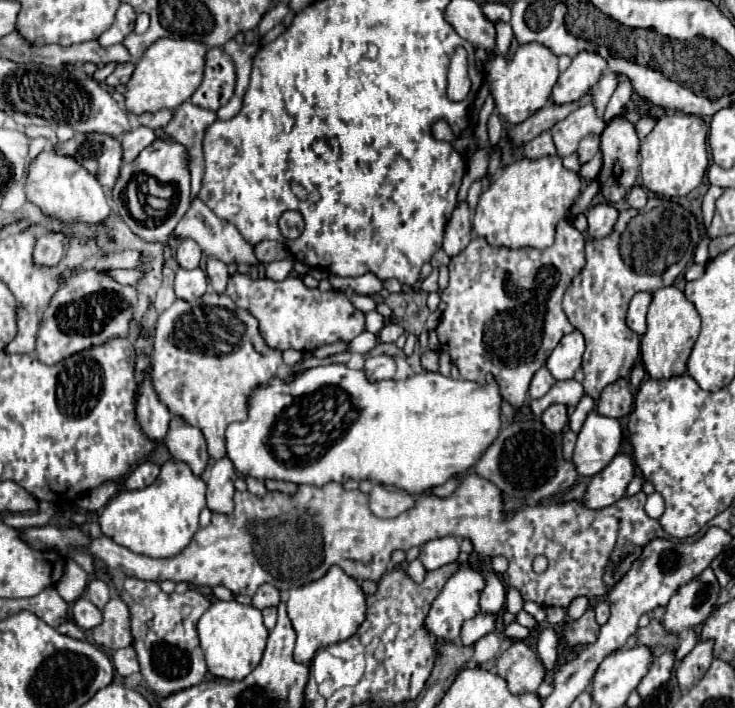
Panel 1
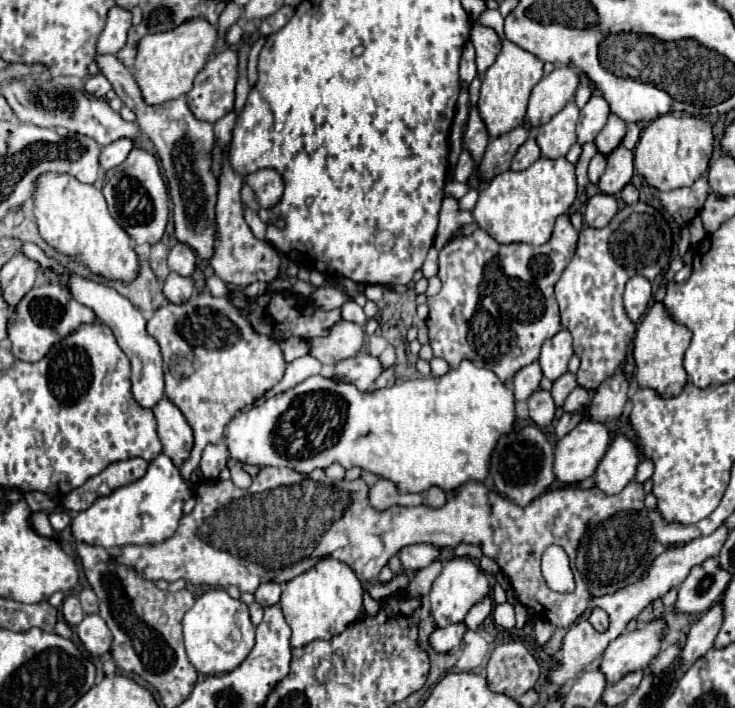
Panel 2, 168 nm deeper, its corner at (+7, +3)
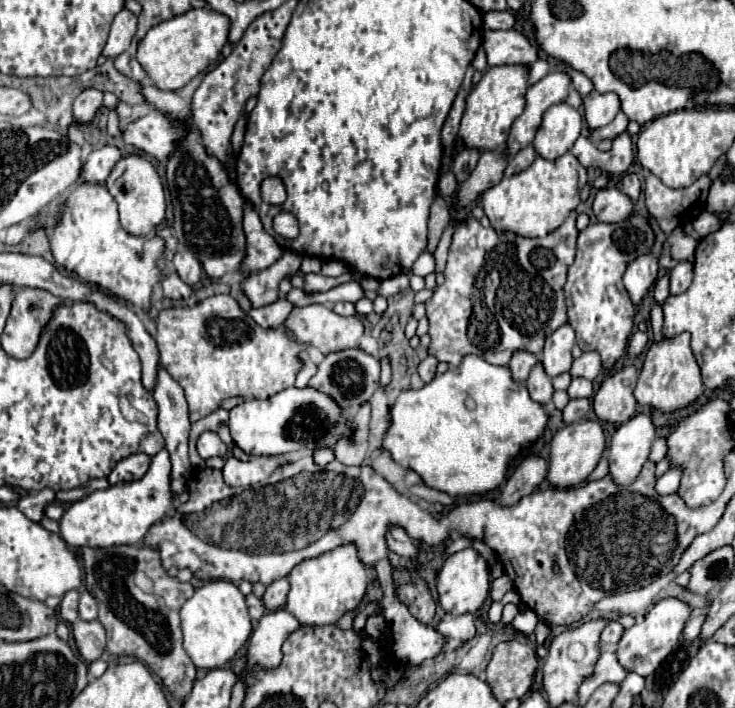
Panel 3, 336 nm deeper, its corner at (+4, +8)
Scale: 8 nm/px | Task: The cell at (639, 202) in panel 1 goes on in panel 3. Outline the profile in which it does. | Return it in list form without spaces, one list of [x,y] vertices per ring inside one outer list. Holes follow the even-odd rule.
[[[624,173],[624,177],[622,177],[622,193],[626,193],[632,201],[636,201],[638,199],[638,195],[640,195],[640,179],[634,175],[634,173]]]

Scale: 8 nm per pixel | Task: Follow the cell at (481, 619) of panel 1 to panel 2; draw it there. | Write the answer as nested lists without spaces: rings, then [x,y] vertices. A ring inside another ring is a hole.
[[[463,622],[445,626],[445,628],[435,628],[435,632],[431,634],[431,644],[437,652],[455,650],[455,648],[459,648],[465,632],[467,632],[467,628],[463,626]]]

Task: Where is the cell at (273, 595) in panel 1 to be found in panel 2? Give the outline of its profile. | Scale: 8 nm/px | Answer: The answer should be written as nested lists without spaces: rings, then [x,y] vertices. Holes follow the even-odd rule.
[[[265,582],[265,584],[261,584],[259,588],[257,588],[257,592],[255,592],[255,602],[259,602],[261,606],[273,606],[273,604],[277,604],[279,602],[279,596],[281,596],[281,588],[279,588],[279,584],[275,584],[275,582]]]

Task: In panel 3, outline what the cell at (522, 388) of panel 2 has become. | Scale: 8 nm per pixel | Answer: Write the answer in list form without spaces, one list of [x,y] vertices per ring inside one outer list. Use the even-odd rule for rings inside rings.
[[[526,351],[514,353],[514,357],[510,359],[510,365],[508,365],[510,371],[512,371],[512,375],[514,375],[514,381],[518,381],[518,383],[526,381],[528,375],[530,375],[530,369],[536,363],[538,363],[538,357],[532,355],[532,353],[526,353]]]

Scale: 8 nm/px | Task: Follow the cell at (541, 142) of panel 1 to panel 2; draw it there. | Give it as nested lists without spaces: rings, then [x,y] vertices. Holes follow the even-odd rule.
[[[531,136],[519,150],[517,154],[513,156],[513,164],[511,164],[511,170],[525,170],[527,166],[531,166],[537,158],[541,156],[541,150],[535,142],[535,136]]]

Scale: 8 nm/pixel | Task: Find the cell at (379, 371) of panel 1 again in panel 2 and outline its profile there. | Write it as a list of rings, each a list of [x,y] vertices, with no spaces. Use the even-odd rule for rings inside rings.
[[[357,354],[353,358],[337,362],[333,378],[339,378],[343,382],[351,382],[359,390],[365,392],[365,390],[369,390],[375,384],[375,380],[379,378],[381,372],[383,372],[383,366],[381,366],[381,362],[375,356]]]

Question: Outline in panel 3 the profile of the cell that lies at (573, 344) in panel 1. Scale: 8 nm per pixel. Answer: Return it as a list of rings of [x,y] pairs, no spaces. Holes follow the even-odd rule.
[[[568,323],[556,329],[546,339],[546,345],[542,351],[542,365],[548,377],[556,377],[570,369],[572,347],[574,347],[574,329]]]

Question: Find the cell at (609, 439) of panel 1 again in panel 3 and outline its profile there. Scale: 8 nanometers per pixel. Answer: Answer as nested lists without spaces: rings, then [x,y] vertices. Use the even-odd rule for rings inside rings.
[[[584,419],[584,421],[578,421],[578,423],[566,425],[564,429],[560,429],[554,435],[554,439],[550,443],[550,457],[548,457],[548,475],[546,475],[546,479],[550,481],[550,485],[554,485],[558,489],[580,485],[594,471],[596,463],[600,461],[600,457],[604,453],[604,447],[606,447],[606,437],[604,437],[602,425],[598,421]]]

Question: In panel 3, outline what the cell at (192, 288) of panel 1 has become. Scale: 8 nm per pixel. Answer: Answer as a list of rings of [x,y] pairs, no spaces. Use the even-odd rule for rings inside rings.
[[[176,273],[164,277],[162,289],[164,289],[164,297],[168,299],[188,299],[192,295],[192,287],[186,285]]]

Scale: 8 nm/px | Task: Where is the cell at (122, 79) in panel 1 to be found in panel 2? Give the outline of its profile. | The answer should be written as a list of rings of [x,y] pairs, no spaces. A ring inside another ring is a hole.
[[[95,74],[95,76],[91,76],[91,78],[87,80],[85,90],[87,90],[89,94],[97,96],[97,98],[105,98],[105,94],[111,90],[111,84],[109,84],[109,80],[107,80],[103,74]]]

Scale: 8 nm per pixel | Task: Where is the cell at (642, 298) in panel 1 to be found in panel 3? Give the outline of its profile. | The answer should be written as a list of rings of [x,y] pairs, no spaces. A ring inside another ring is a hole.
[[[646,253],[642,257],[636,257],[624,273],[624,287],[632,299],[632,303],[640,303],[642,297],[648,293],[648,289],[654,285],[658,277],[658,257],[654,253]]]

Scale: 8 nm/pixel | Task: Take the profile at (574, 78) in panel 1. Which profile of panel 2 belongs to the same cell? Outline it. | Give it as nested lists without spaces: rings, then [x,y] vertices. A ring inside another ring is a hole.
[[[567,64],[555,68],[533,88],[525,124],[533,128],[549,122],[559,110],[563,110],[563,106],[569,100],[573,100],[577,86],[579,86],[579,72],[575,70],[575,66]]]

